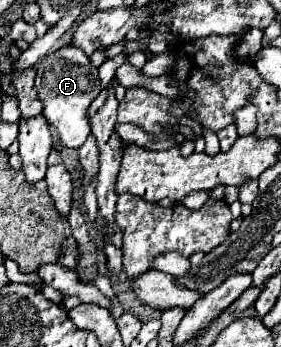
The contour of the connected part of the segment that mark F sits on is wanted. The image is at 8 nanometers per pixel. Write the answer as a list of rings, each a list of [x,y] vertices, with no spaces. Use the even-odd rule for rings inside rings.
[[[61,46],[59,50],[47,54],[35,64],[37,78],[35,78],[35,90],[37,98],[43,102],[43,116],[47,124],[55,130],[59,136],[59,142],[67,148],[79,148],[91,134],[89,124],[89,106],[99,94],[99,72],[89,62],[83,50],[75,50],[71,46]]]

